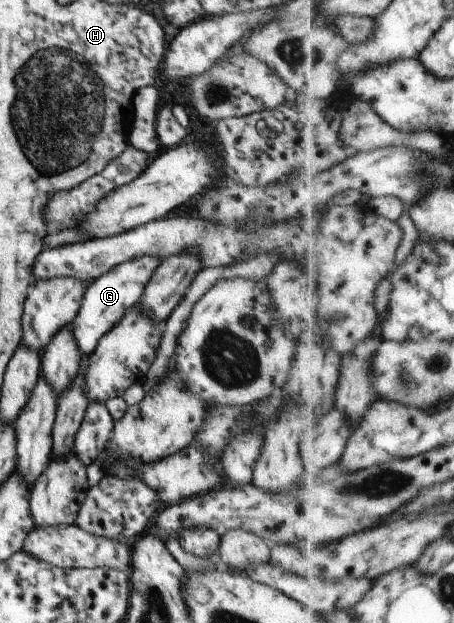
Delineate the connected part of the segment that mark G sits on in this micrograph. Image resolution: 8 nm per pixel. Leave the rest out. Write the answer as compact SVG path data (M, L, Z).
M137 256L118 263L112 270L100 275L87 285L78 312L72 319L74 342L77 344L81 356L85 354L89 357L97 340L106 334L127 310L136 305L158 263L157 256Z

